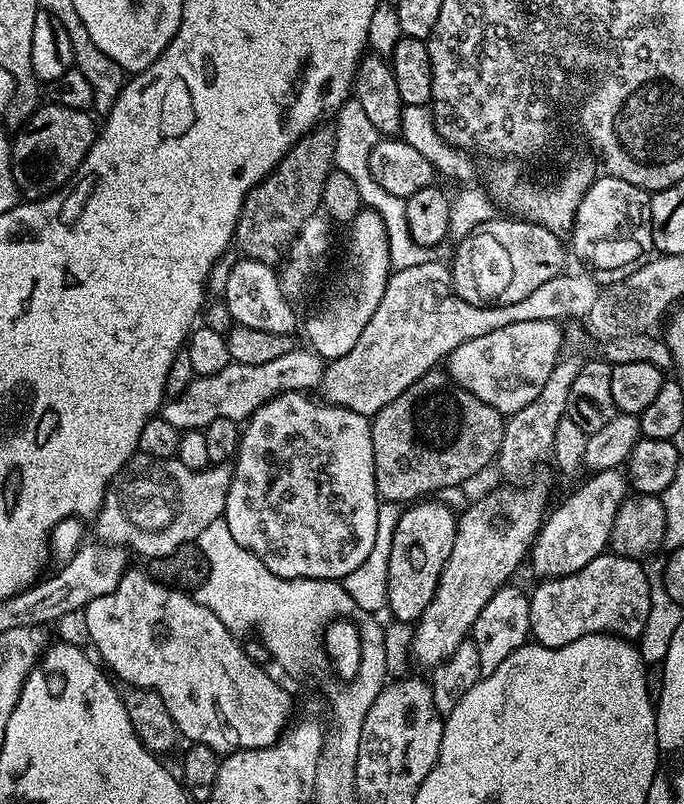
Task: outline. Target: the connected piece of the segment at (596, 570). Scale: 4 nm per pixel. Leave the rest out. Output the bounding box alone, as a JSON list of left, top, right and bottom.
[528,554,652,648]

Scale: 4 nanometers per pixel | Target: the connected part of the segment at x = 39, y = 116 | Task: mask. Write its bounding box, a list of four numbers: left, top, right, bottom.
[11,102,98,201]

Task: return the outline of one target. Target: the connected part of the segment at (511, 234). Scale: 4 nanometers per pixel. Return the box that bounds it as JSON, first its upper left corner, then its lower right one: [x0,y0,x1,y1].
[450,216,568,306]

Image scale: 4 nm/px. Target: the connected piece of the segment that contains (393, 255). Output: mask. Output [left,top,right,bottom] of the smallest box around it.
[332,96,438,270]

